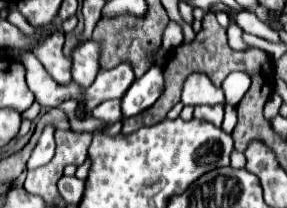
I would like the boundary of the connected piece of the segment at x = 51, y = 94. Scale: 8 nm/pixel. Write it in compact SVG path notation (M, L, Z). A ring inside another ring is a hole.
M32 53L16 55L16 59L26 67L26 83L28 83L28 89L36 95L36 101L42 107L58 107L68 97L78 99L80 87L74 81L68 87L54 85L52 77L46 75L46 69L42 67L42 63Z

